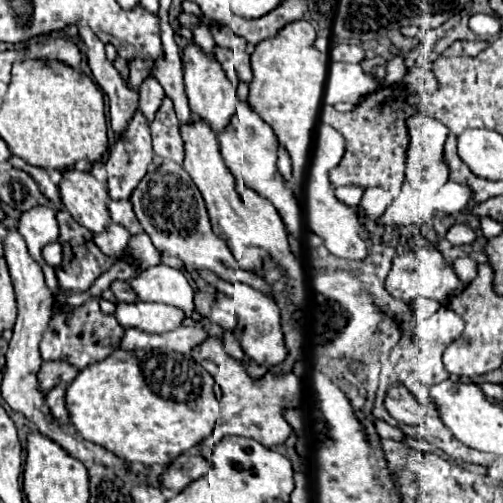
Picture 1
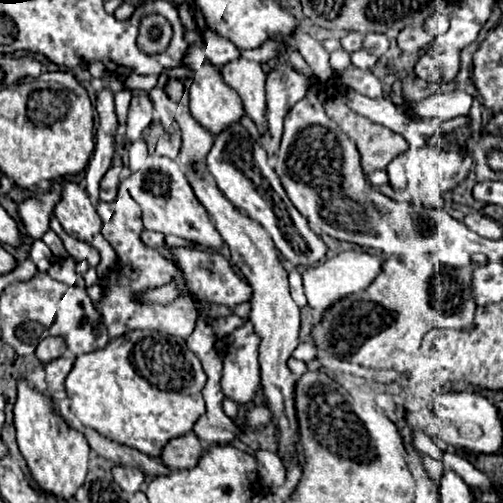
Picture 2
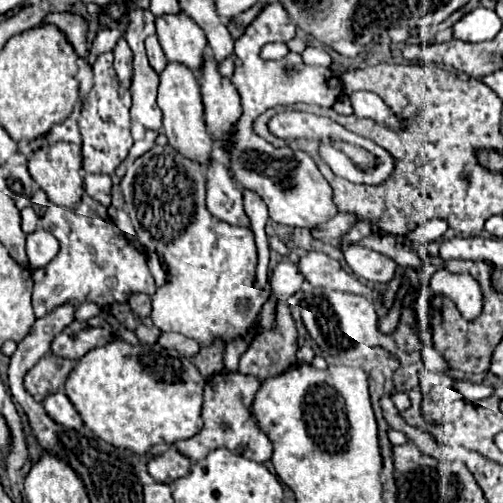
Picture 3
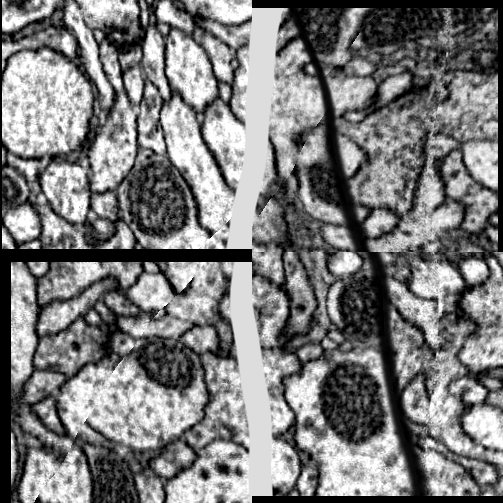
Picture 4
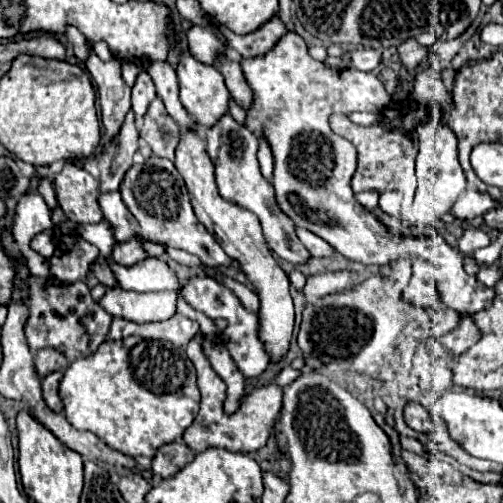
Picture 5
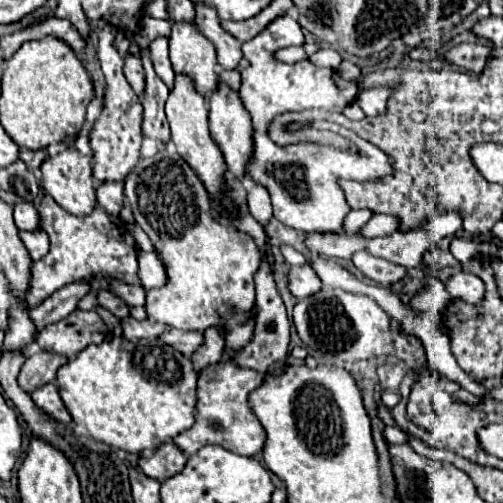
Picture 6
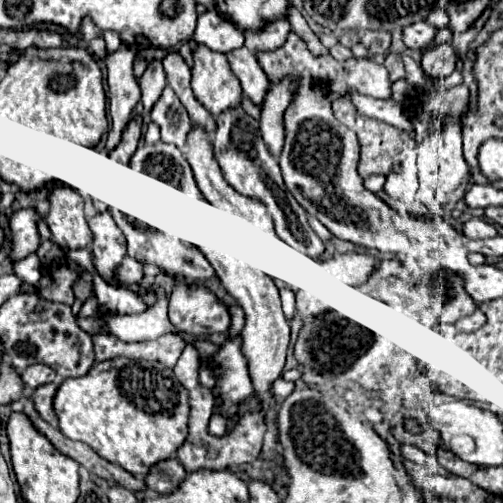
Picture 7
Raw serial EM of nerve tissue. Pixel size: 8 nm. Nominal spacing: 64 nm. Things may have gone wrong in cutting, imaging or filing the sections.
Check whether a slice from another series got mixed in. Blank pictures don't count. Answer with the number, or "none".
none

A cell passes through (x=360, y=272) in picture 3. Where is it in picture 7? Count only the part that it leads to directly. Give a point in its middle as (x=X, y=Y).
(x=320, y=165)

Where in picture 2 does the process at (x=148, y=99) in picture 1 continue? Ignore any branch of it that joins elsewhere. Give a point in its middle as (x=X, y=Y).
(x=141, y=116)

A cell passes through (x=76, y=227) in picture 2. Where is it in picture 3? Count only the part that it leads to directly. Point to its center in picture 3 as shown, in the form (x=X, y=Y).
(x=57, y=168)

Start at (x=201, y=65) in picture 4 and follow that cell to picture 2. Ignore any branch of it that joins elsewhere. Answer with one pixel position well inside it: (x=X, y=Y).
(x=216, y=108)

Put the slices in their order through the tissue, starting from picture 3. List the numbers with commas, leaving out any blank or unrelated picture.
3, 6, 4, 1, 5, 7, 2

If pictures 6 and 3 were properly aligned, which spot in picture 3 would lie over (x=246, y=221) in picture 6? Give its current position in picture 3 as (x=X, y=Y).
(x=237, y=217)

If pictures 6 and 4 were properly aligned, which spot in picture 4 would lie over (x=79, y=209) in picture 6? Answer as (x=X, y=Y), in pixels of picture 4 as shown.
(x=72, y=214)

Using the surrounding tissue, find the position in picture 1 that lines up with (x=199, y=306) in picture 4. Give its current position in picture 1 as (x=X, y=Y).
(x=200, y=318)

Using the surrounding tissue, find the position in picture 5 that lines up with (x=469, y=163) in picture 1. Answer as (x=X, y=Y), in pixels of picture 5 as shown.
(x=480, y=173)

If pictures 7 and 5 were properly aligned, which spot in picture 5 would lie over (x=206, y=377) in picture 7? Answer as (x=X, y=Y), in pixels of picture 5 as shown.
(x=216, y=358)

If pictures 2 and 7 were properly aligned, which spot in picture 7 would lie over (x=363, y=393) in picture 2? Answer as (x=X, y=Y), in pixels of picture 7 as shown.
(x=354, y=410)

